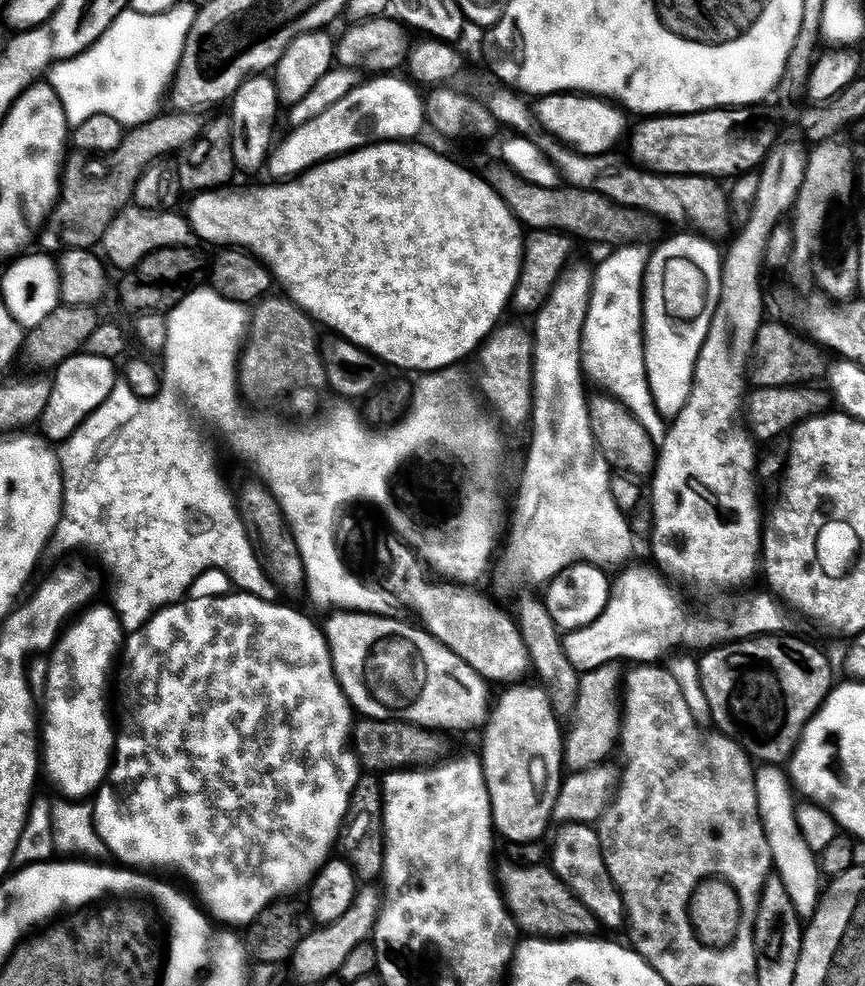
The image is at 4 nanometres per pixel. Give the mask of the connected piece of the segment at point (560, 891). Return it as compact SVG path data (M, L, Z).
M516 864L499 865L498 883L504 893L504 903L516 920L517 929L532 938L551 938L555 941L565 938L592 938L597 935L598 921L594 914L582 904L578 897L564 885L551 867L532 864L529 868L519 868Z

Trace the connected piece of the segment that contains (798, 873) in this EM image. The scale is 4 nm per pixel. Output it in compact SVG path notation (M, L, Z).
M780 766L757 767L756 793L758 794L758 810L762 818L762 826L766 830L766 842L770 842L770 854L775 875L780 877L782 886L804 883L805 876L812 872L810 859L814 853L810 850L810 846L806 846L806 838L802 838L802 830L798 826L796 817L798 800L794 795L789 773Z

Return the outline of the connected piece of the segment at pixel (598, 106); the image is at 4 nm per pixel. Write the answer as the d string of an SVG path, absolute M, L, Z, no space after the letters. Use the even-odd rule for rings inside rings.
M557 94L537 99L535 104L536 120L552 135L551 139L582 156L602 156L611 153L612 146L625 137L625 113L603 98L591 94Z

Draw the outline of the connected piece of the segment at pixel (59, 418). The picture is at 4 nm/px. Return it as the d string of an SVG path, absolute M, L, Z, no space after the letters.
M81 354L70 358L61 368L55 369L50 402L46 406L42 421L45 432L43 435L49 441L52 439L63 442L73 436L88 416L98 411L106 398L110 398L118 382L118 368L115 366L116 364L106 357Z

